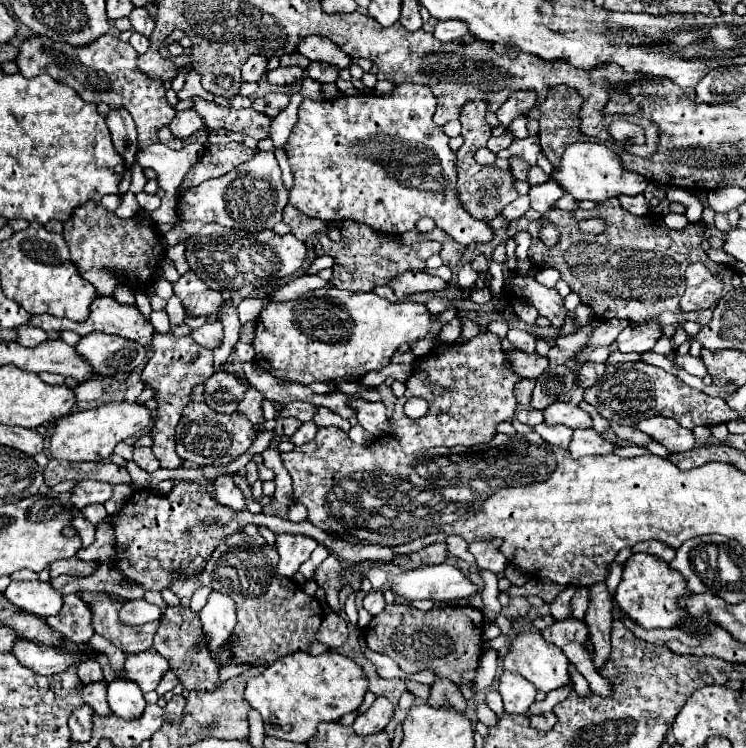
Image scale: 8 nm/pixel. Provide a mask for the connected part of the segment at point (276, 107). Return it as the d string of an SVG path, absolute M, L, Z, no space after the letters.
M267 93L267 95L261 95L261 97L255 97L253 99L253 109L267 115L267 117L277 117L287 105L289 105L291 97L287 93Z

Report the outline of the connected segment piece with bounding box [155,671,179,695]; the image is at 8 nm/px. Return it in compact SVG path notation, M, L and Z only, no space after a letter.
M167 671L167 673L163 675L163 679L161 679L161 683L157 685L157 689L155 689L155 691L157 691L159 695L165 695L165 693L167 693L167 691L171 691L177 683L179 683L179 681L177 681L177 677L173 675L173 671Z

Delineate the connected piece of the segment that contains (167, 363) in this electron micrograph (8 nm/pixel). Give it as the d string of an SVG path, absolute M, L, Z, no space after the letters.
M153 335L153 357L147 361L141 379L155 387L155 399L159 401L155 425L151 429L153 437L153 453L157 459L161 459L161 467L175 469L181 465L181 459L175 453L175 427L181 419L181 413L185 405L191 401L191 391L195 385L205 383L213 375L213 353L201 345L197 345L189 335L187 337L175 337L175 335Z

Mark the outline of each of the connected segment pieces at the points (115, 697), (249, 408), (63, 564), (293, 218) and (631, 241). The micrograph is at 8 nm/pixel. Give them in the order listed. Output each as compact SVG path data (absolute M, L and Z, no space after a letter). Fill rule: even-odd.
M115 679L107 685L107 701L115 715L123 719L135 719L145 709L143 691L129 679Z
M249 389L245 393L245 397L243 397L243 403L237 409L241 413L245 413L249 421L263 423L265 421L265 417L263 417L263 403L265 403L265 397L257 389Z
M73 557L73 559L63 559L63 561L57 561L57 563L51 565L49 575L51 575L51 579L55 579L55 577L59 577L59 575L63 575L63 573L65 573L65 575L85 577L85 575L91 575L97 565L99 565L97 561L81 561L81 559L77 559L77 557Z
M287 205L283 209L283 221L291 227L291 233L299 239L299 241L309 241L313 237L313 233L317 235L319 231L325 233L327 229L331 229L329 221L321 221L321 219L309 219L305 215L301 215L293 205Z
M609 199L595 209L561 211L549 209L541 219L527 221L525 217L511 221L507 235L513 237L515 231L529 231L533 235L533 245L529 247L529 259L535 267L553 267L561 273L561 279L589 305L597 319L625 319L637 323L657 321L659 325L681 325L677 319L681 289L685 279L685 269L697 261L709 261L707 253L701 249L705 237L705 225L689 223L681 231L665 227L659 215L649 213L643 217L629 215L617 199ZM603 217L609 223L605 235L581 235L577 223L581 219ZM545 221L555 225L559 231L559 241L553 247L545 247L539 233Z

